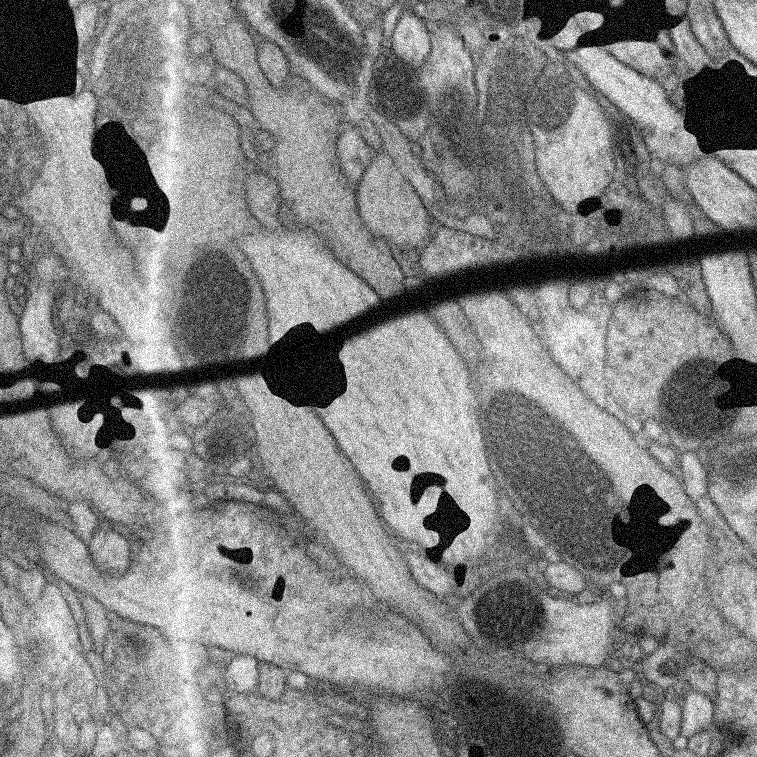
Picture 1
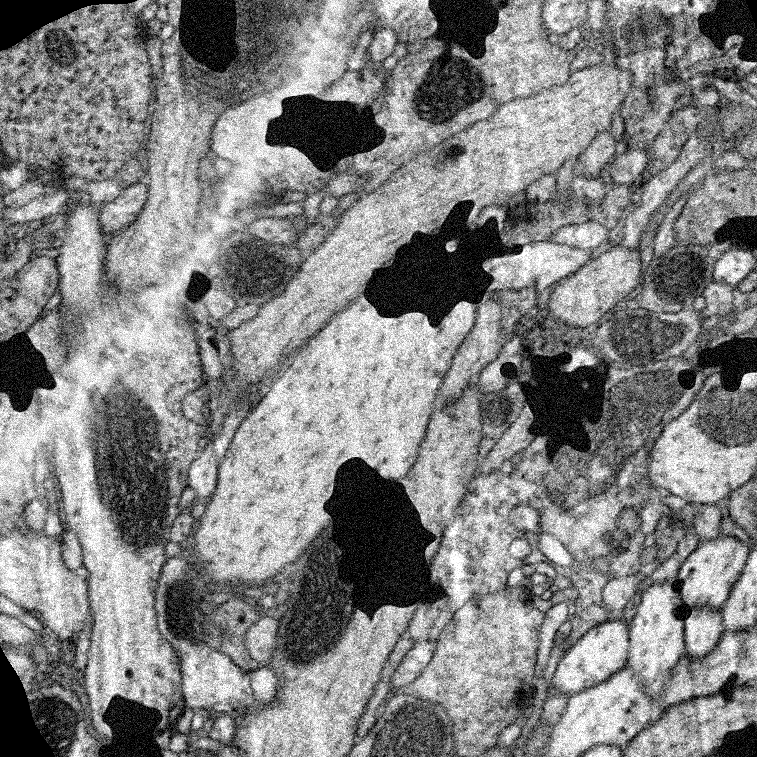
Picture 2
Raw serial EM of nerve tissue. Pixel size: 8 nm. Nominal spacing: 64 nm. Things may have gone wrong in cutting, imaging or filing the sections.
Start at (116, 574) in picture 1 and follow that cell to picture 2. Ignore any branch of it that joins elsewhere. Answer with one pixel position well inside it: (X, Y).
(115, 216)

